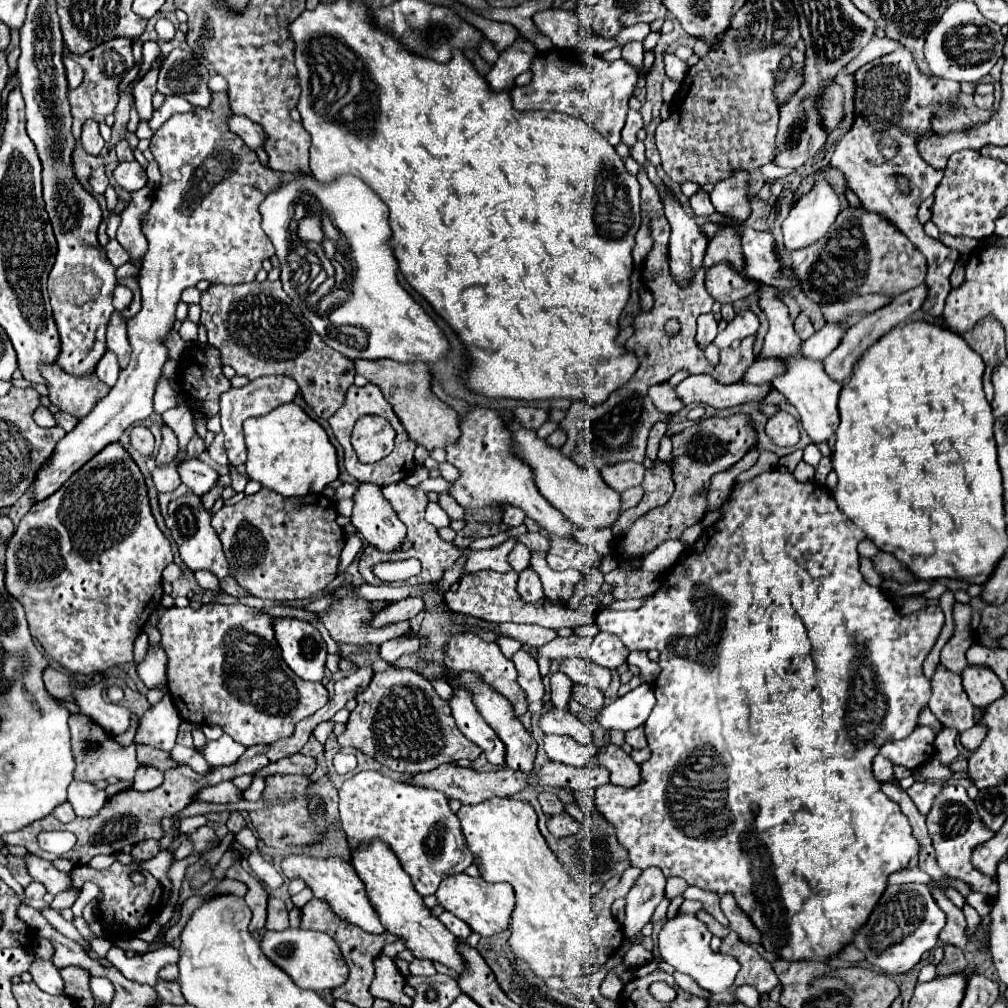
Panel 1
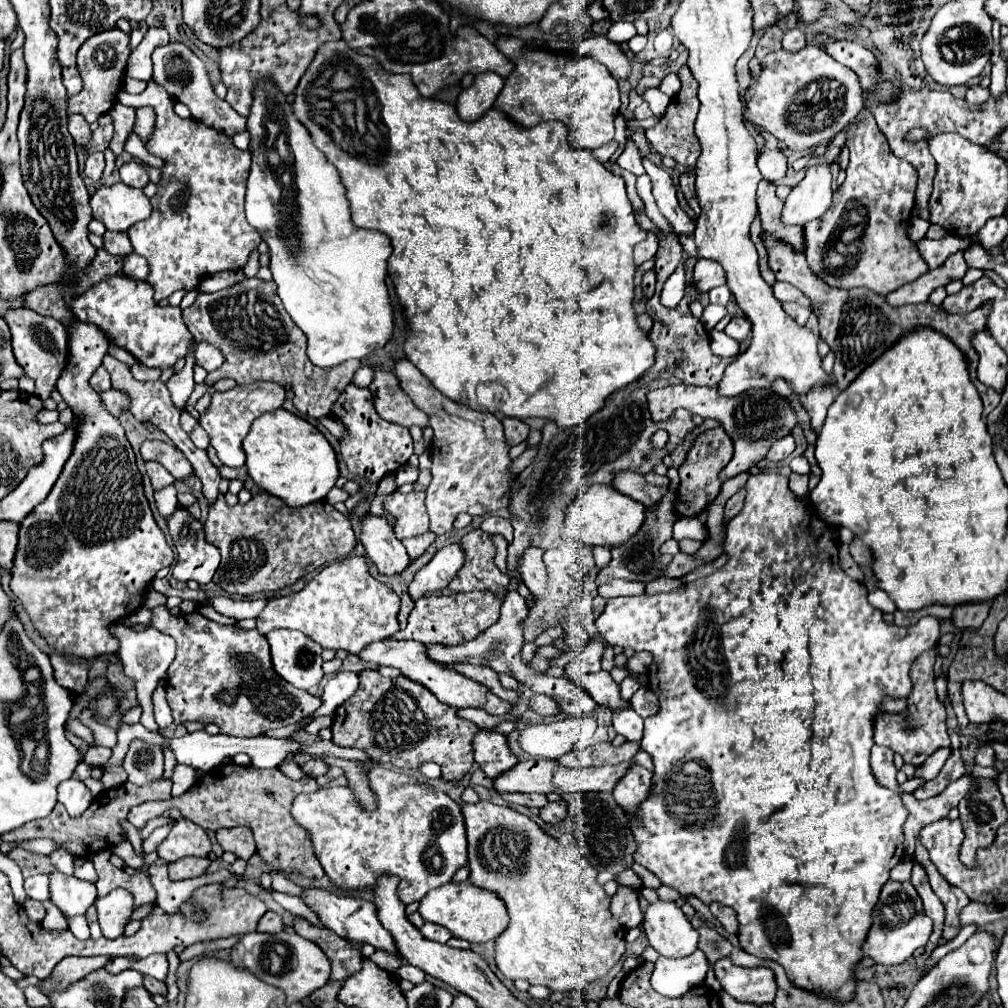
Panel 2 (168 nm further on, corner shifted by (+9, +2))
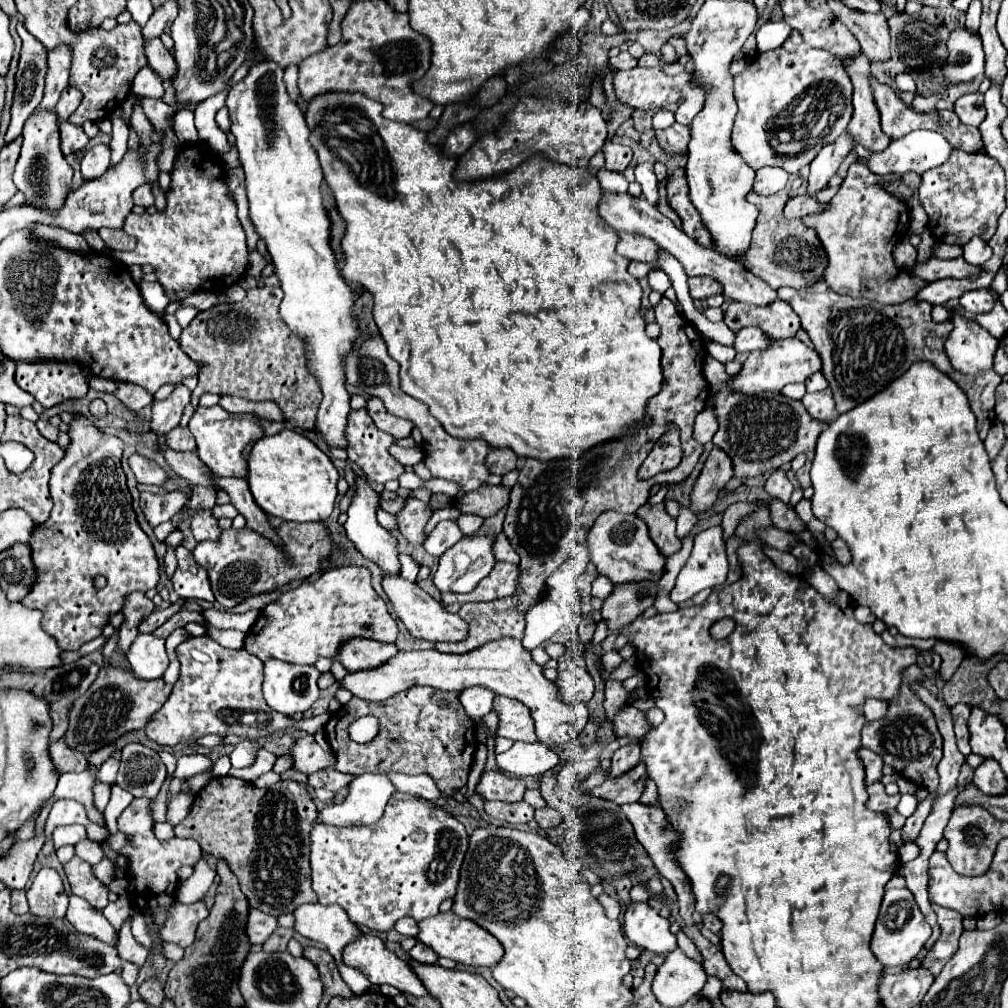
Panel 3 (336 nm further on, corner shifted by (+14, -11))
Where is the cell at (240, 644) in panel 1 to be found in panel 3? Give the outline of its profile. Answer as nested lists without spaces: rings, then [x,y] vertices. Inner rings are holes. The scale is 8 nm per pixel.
[[[200,636],[178,646],[180,660],[180,678],[174,684],[174,690],[168,702],[150,718],[146,724],[146,734],[158,746],[176,746],[190,744],[206,734],[218,736],[240,736],[252,740],[264,740],[268,734],[276,730],[284,730],[288,726],[296,726],[314,734],[322,730],[330,718],[330,714],[320,714],[310,720],[292,722],[284,714],[276,714],[266,706],[262,696],[262,680],[264,670],[262,662],[248,654],[246,650],[230,650],[214,642],[210,636]]]

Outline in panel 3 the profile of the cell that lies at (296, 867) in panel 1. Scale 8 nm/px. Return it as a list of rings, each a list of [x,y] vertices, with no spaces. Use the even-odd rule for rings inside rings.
[[[362,934],[360,940],[348,944],[344,948],[344,964],[360,970],[376,986],[390,984],[390,986],[398,988],[402,994],[412,994],[412,996],[426,996],[428,994],[428,990],[424,988],[424,984],[420,982],[416,972],[404,960],[400,960],[394,952],[390,952],[376,934]]]

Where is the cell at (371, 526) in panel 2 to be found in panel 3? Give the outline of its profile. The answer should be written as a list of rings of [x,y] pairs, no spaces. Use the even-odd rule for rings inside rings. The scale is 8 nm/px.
[[[390,576],[382,580],[382,588],[386,590],[400,622],[404,628],[410,632],[412,638],[416,640],[426,640],[426,642],[460,642],[468,634],[468,626],[458,614],[450,614],[444,610],[444,604],[434,600],[428,592],[424,592],[420,586],[406,582],[402,576]]]

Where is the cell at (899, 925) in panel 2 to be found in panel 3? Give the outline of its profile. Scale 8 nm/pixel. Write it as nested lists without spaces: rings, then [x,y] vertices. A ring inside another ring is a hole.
[[[894,888],[886,890],[880,916],[876,922],[876,930],[872,936],[872,952],[884,966],[906,966],[916,954],[924,948],[924,942],[930,938],[932,930],[930,924],[922,918],[922,912],[918,910],[918,904],[914,902],[914,896],[906,888]]]

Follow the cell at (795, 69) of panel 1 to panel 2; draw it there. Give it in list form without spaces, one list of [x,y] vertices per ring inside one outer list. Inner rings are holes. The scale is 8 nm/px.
[[[813,45],[803,47],[799,53],[791,53],[785,49],[769,53],[761,61],[761,67],[763,67],[761,77],[757,81],[751,81],[747,95],[745,95],[747,117],[755,127],[757,125],[765,127],[767,131],[771,131],[771,135],[775,139],[779,139],[781,143],[785,143],[787,147],[791,147],[795,151],[807,151],[811,147],[817,147],[817,143],[825,143],[825,141],[833,139],[833,135],[839,133],[843,127],[847,127],[847,123],[863,107],[861,85],[859,85],[857,73],[835,63],[835,59],[831,55],[827,55],[825,51],[821,51]]]

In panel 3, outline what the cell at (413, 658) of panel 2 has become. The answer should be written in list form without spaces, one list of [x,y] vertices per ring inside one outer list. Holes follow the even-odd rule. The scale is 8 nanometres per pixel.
[[[352,638],[338,650],[338,662],[348,670],[370,670],[386,660],[390,660],[398,648],[394,644],[384,644],[384,642],[370,642],[370,638]]]

